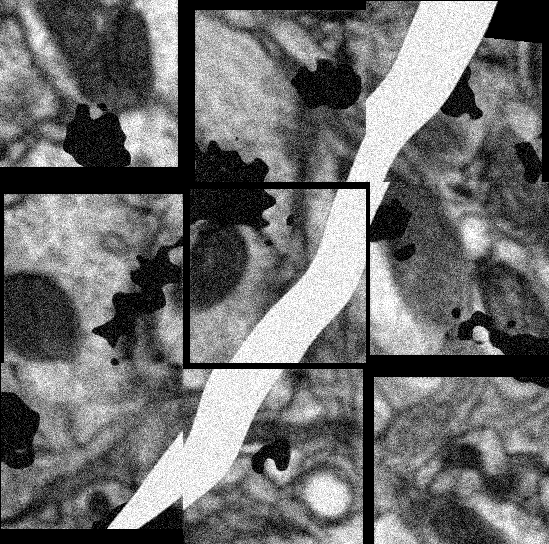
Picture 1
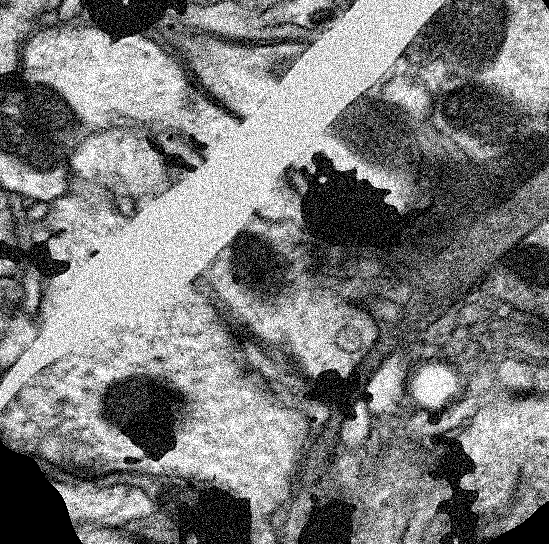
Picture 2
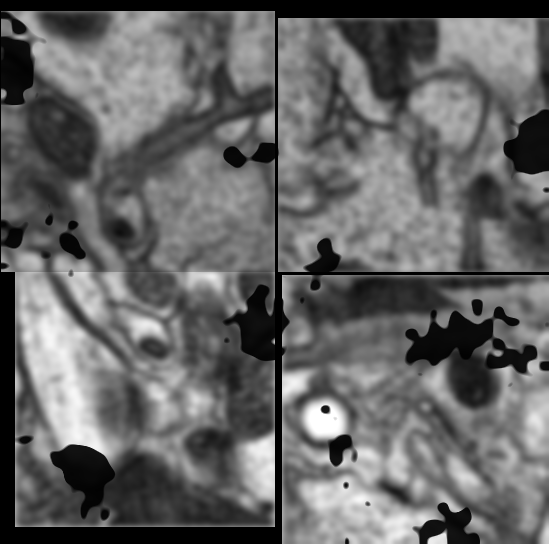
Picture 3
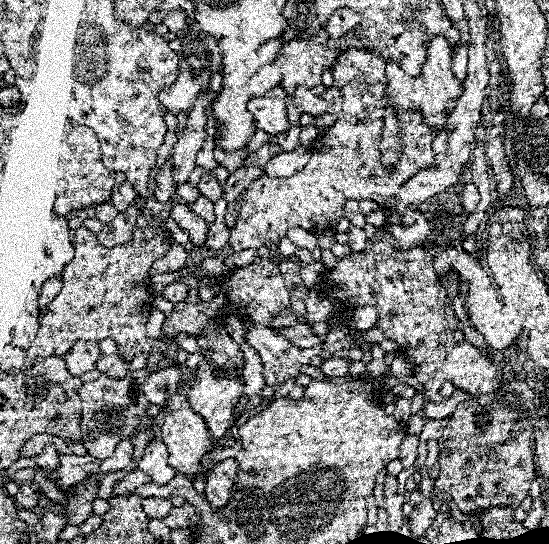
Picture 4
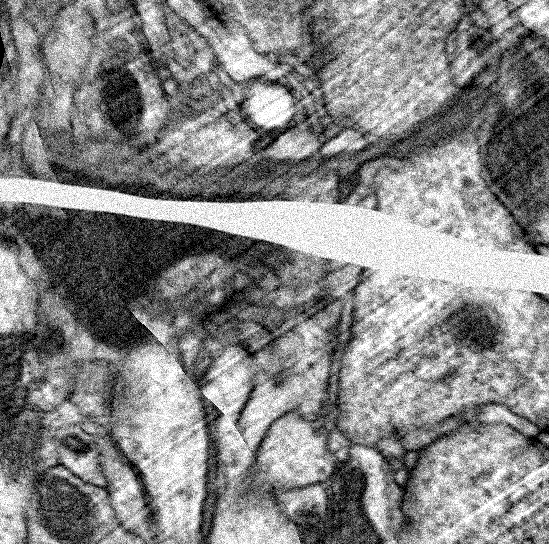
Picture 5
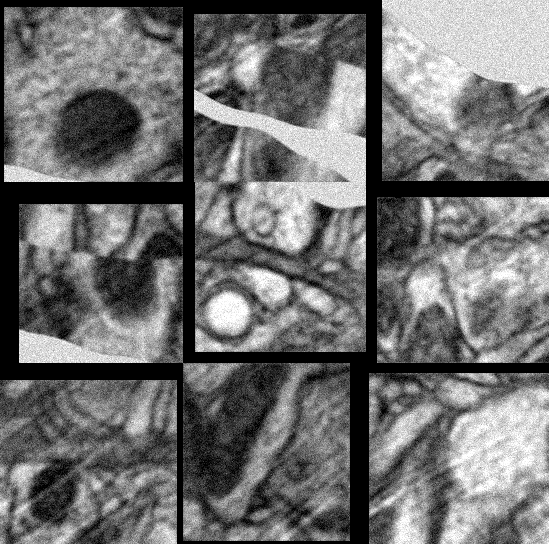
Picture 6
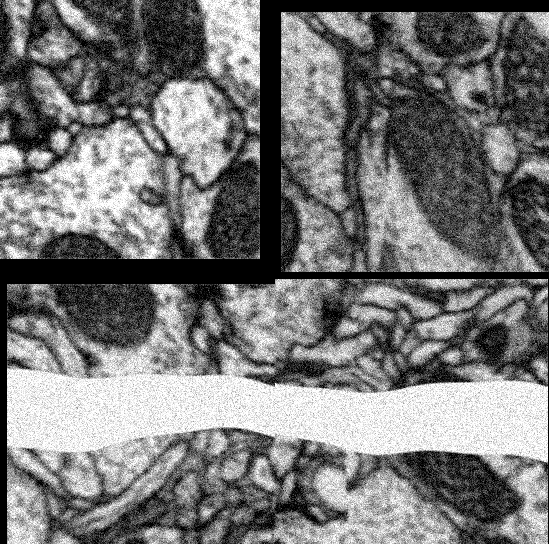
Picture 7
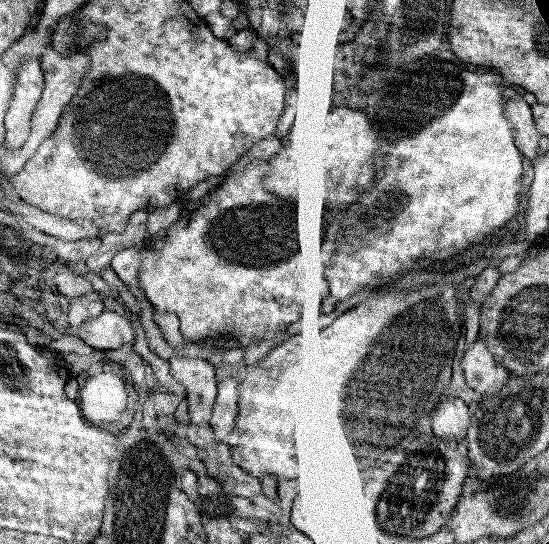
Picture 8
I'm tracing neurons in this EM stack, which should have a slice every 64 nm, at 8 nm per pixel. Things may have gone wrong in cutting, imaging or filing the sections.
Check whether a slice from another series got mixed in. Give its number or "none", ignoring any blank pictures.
4

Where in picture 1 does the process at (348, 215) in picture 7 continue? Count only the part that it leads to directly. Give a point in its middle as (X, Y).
(288, 271)

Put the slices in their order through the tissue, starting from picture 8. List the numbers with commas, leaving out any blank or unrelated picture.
8, 7, 1, 6, 2, 3, 5

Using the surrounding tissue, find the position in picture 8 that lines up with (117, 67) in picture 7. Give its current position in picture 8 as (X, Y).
(359, 60)

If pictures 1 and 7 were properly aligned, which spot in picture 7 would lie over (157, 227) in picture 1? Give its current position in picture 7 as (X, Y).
(183, 170)

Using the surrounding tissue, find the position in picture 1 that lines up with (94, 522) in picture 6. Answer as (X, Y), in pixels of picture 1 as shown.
(456, 503)

